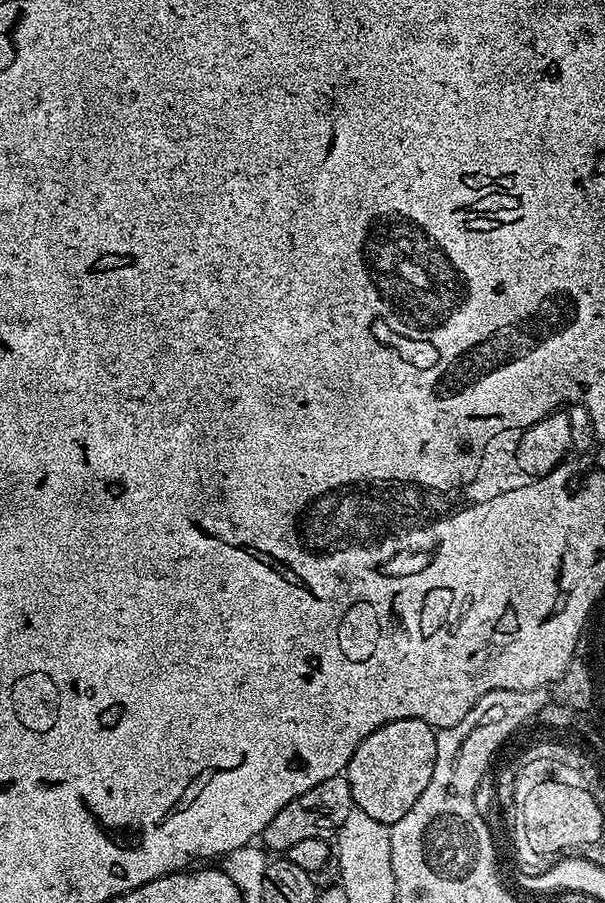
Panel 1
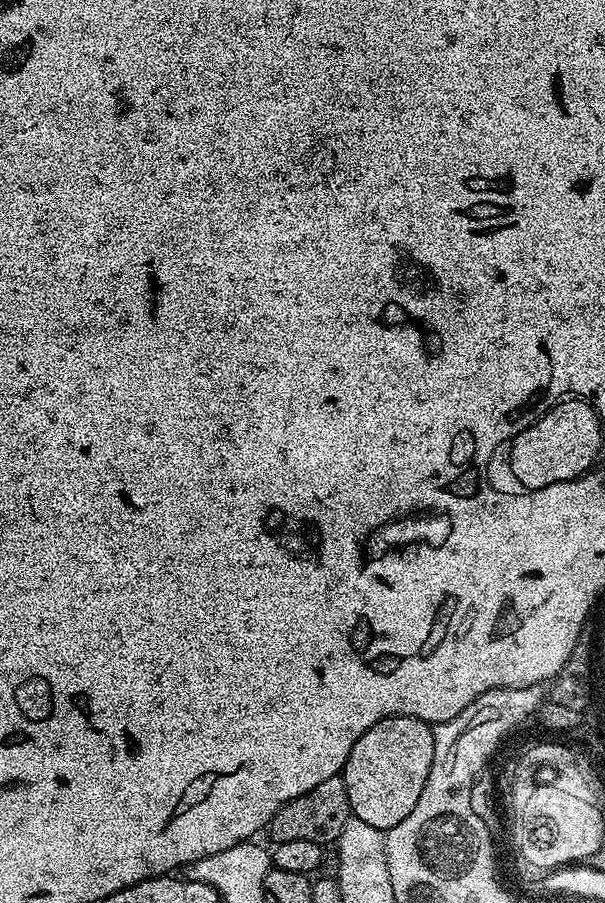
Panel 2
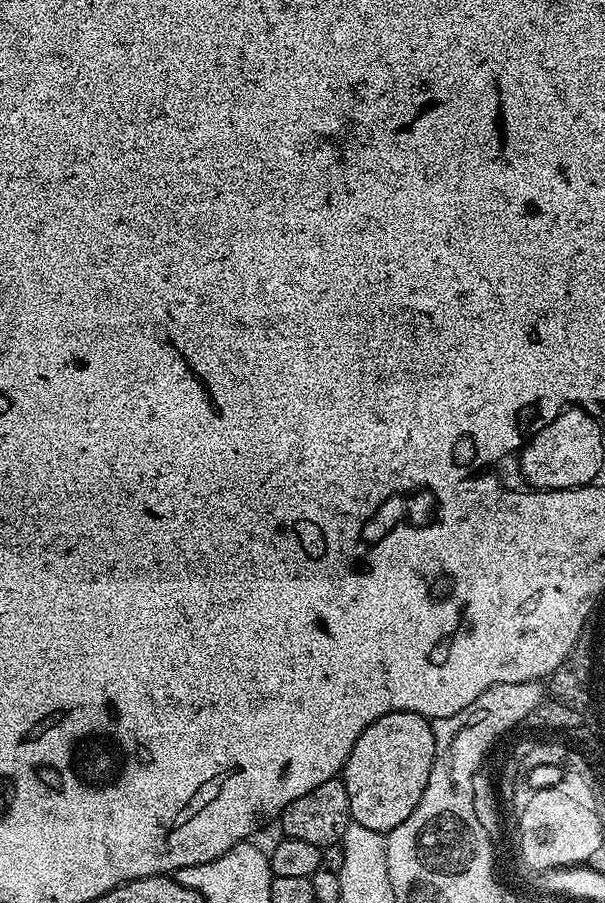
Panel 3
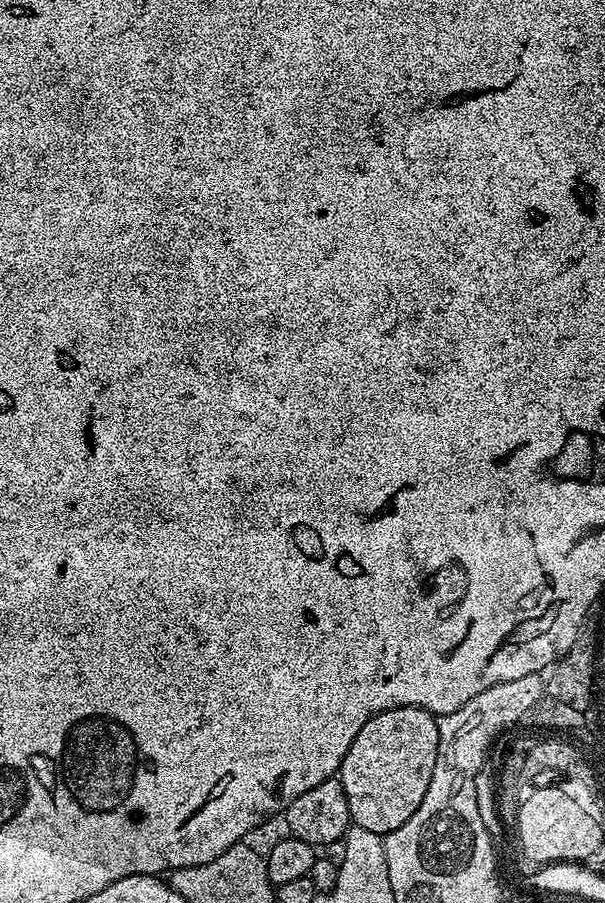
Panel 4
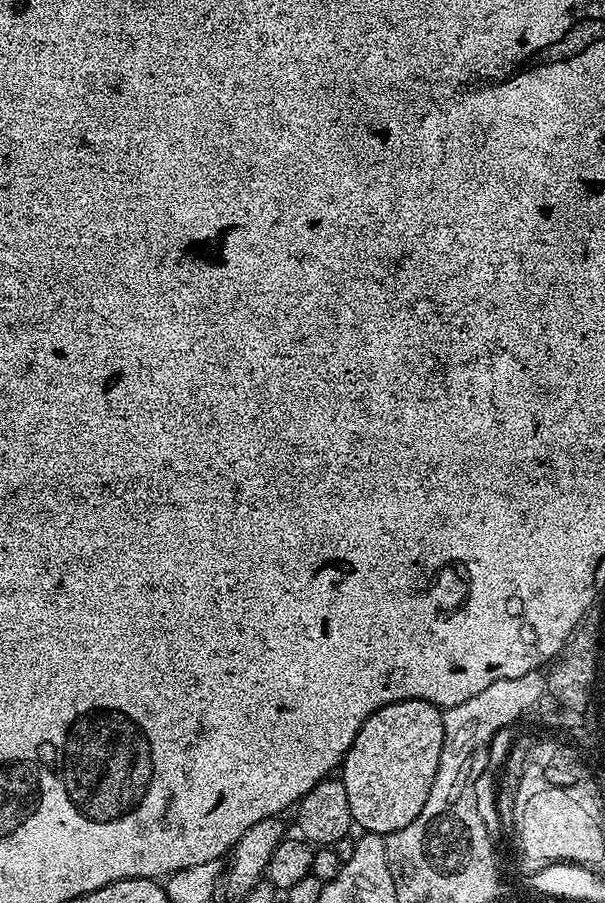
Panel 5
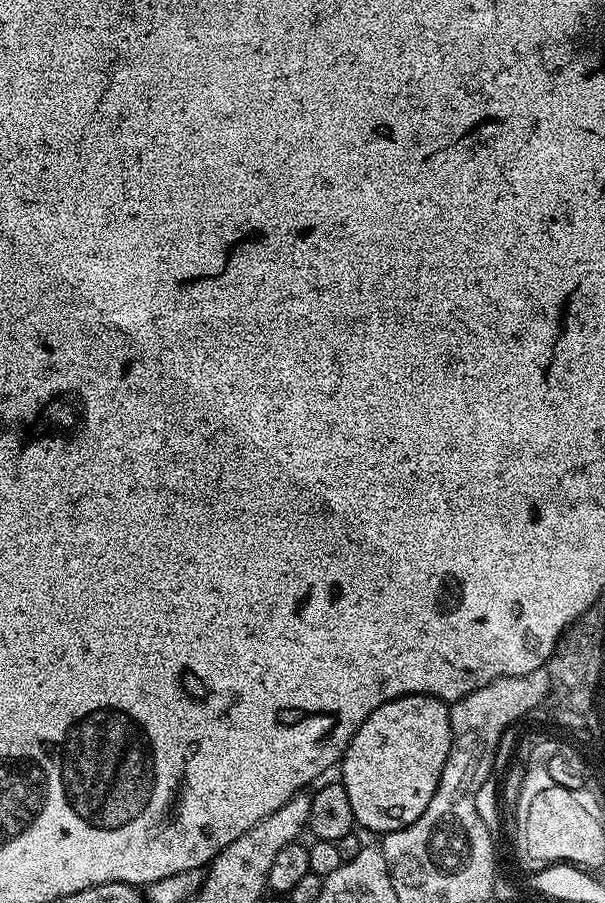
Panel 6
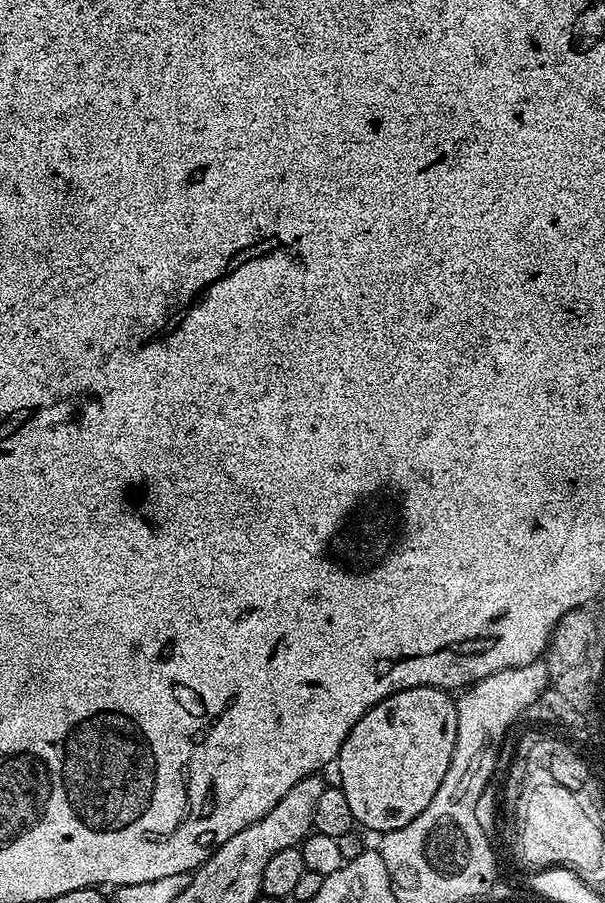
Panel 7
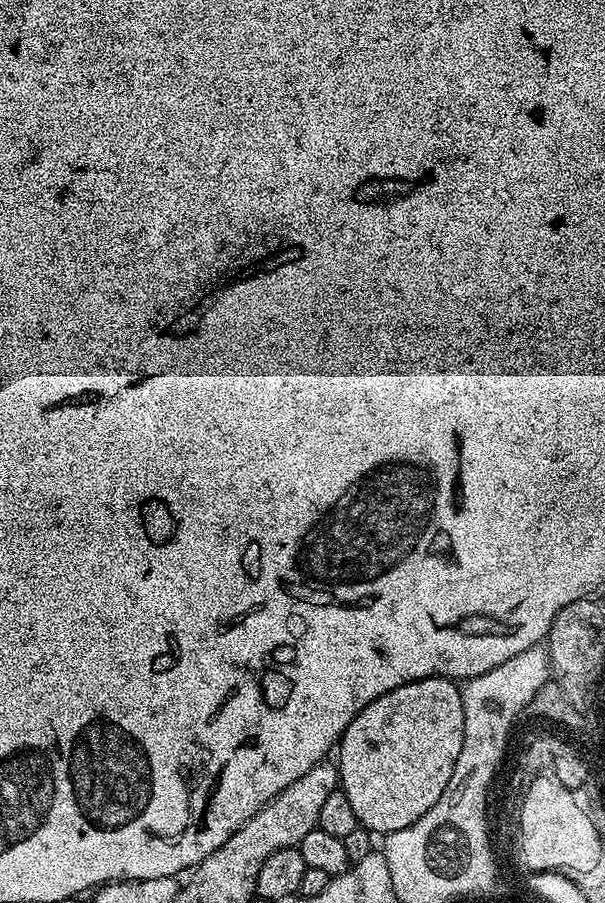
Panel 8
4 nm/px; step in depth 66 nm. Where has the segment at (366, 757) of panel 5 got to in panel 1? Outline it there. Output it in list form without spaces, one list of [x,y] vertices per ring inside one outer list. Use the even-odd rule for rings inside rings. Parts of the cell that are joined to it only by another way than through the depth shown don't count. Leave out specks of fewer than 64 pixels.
[[[399,720],[374,730],[354,750],[346,769],[353,805],[389,826],[403,818],[406,810],[418,802],[422,790],[426,790],[430,774],[434,774],[436,733],[437,729],[421,720]]]

